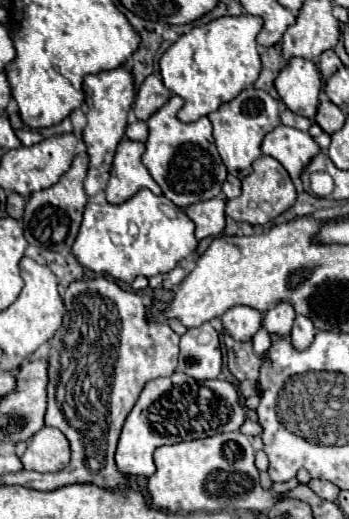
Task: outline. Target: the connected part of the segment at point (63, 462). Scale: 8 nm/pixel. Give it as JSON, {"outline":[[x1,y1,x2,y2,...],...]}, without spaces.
{"outline":[[43,427,33,439,27,443,27,451,21,457,25,469,33,469,39,473,61,471,69,465,71,449,67,437,53,427]]}

